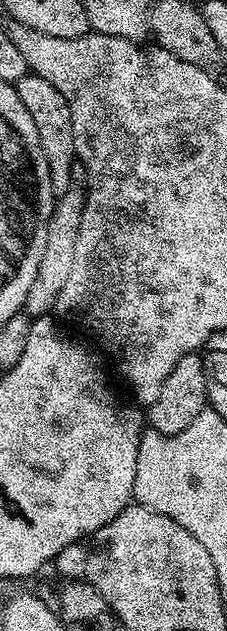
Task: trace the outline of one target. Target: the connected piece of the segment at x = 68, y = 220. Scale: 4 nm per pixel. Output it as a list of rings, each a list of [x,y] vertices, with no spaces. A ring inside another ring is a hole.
[[[78,161],[72,165],[73,185],[66,189],[55,200],[52,215],[48,218],[46,229],[46,245],[42,245],[42,261],[38,261],[38,273],[34,273],[34,281],[30,285],[30,293],[26,293],[23,314],[29,317],[44,317],[55,308],[58,301],[58,293],[62,293],[62,285],[70,274],[74,265],[74,245],[78,245],[78,229],[82,225],[82,213],[84,212],[84,197],[86,194],[83,186],[85,182],[84,167]]]

